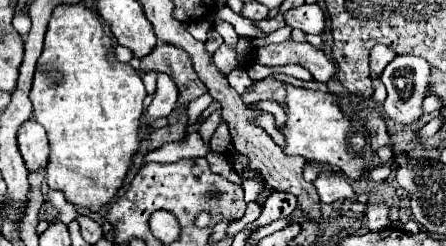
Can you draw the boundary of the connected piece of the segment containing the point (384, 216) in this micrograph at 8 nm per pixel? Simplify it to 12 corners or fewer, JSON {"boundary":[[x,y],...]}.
{"boundary":[[386,202],[366,204],[368,230],[390,226]]}

